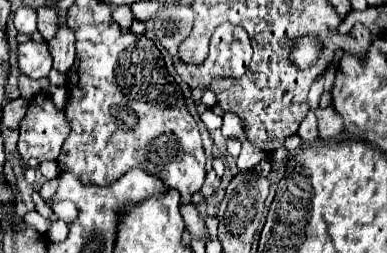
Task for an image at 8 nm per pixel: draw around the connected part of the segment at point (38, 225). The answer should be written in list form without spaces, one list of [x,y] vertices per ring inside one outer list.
[[[29,211],[29,213],[25,215],[25,221],[27,221],[27,225],[31,225],[35,231],[41,231],[41,235],[47,233],[49,227],[51,227],[51,221],[45,219],[45,217],[43,217],[41,213],[37,213],[37,211]]]

